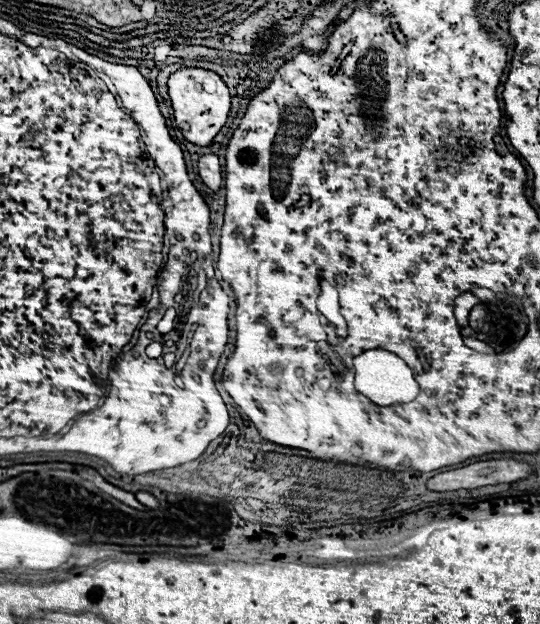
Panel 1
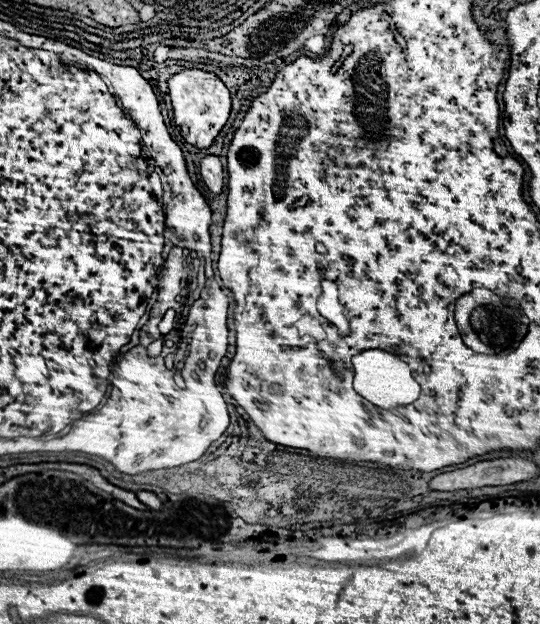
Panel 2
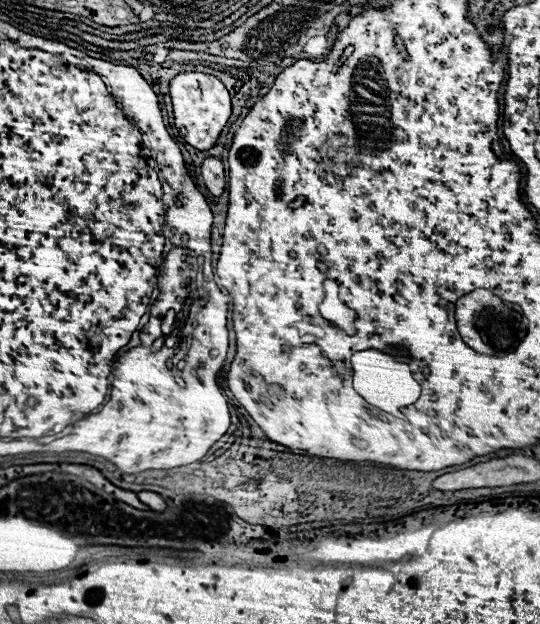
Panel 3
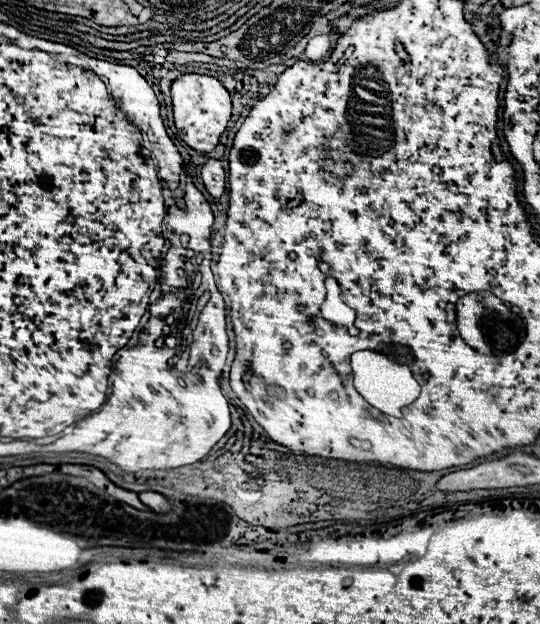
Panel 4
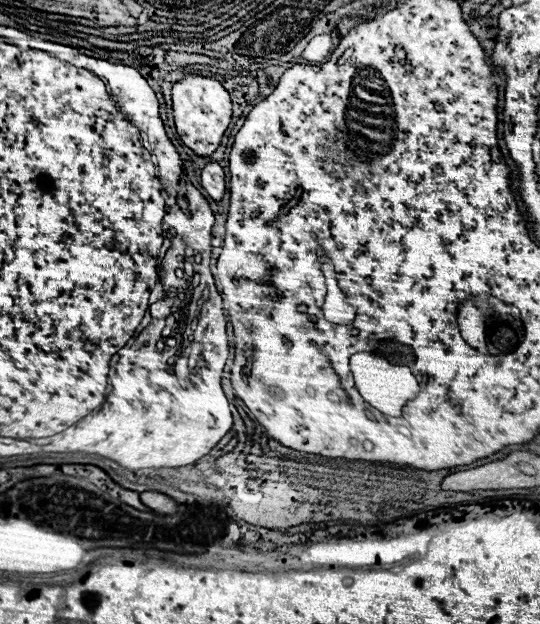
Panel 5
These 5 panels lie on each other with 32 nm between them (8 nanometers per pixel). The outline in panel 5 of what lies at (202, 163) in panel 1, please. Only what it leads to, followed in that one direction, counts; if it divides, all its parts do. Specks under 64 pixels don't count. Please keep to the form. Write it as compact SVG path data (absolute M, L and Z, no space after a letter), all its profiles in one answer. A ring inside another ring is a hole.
M208 162L202 170L202 186L204 190L214 198L220 200L224 190L226 190L226 176L224 176L224 168L218 162Z

